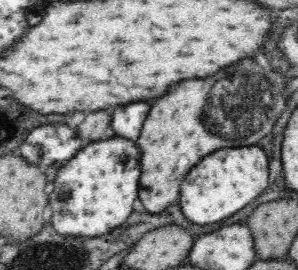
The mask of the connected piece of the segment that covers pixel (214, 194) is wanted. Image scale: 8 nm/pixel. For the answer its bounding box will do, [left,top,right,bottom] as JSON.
[181,147,269,225]

